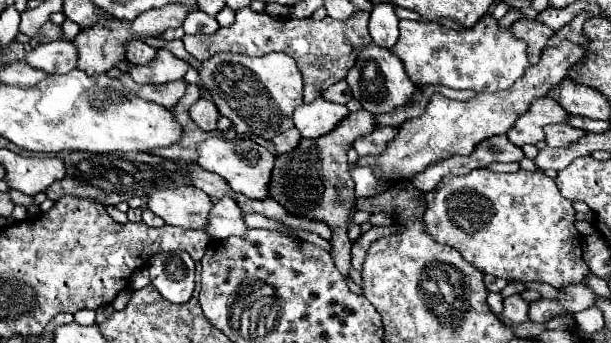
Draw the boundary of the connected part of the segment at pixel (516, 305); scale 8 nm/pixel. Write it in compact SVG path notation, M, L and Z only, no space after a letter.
M511 295L505 299L505 309L503 309L503 315L507 319L511 319L513 323L523 323L527 321L527 309L529 309L529 303L521 299L521 295Z

